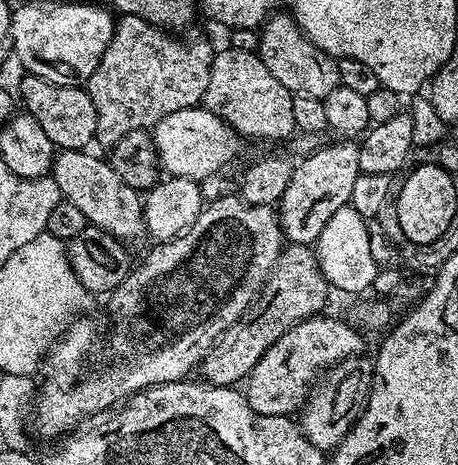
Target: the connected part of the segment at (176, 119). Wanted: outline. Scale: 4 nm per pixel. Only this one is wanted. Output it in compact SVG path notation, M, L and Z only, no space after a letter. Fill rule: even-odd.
M203 106L174 111L154 126L157 159L171 177L179 179L202 182L210 177L233 154L235 140L238 136L232 127Z

